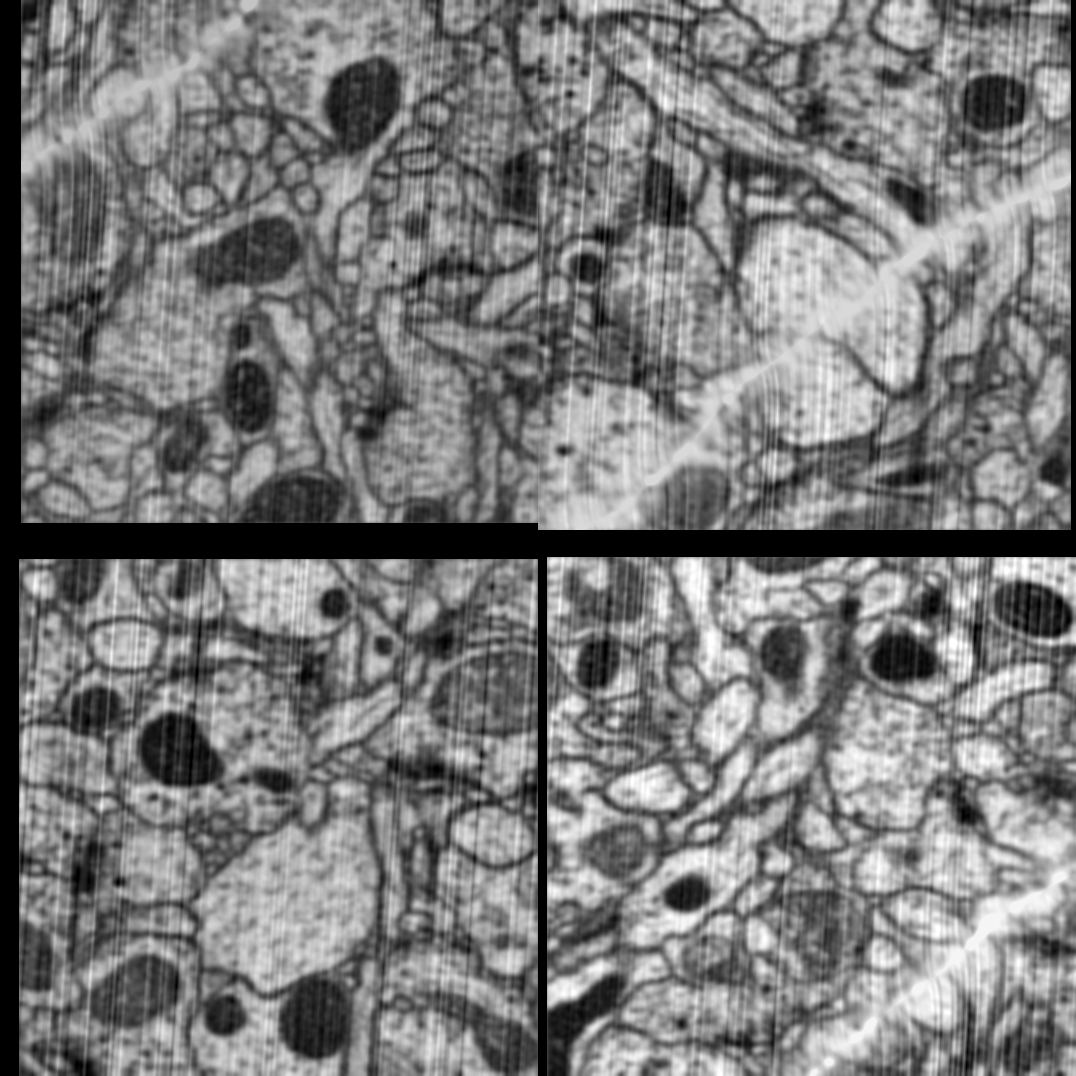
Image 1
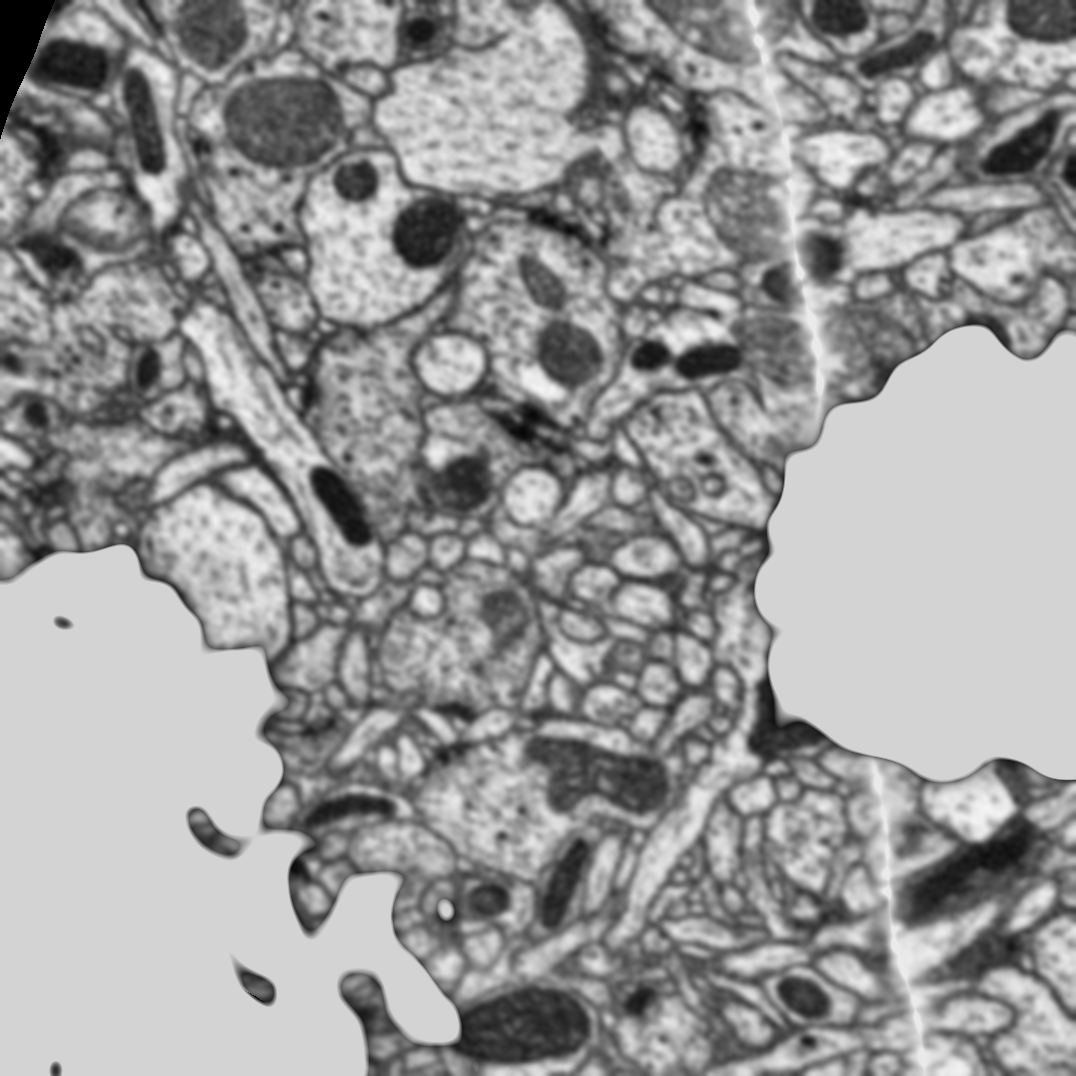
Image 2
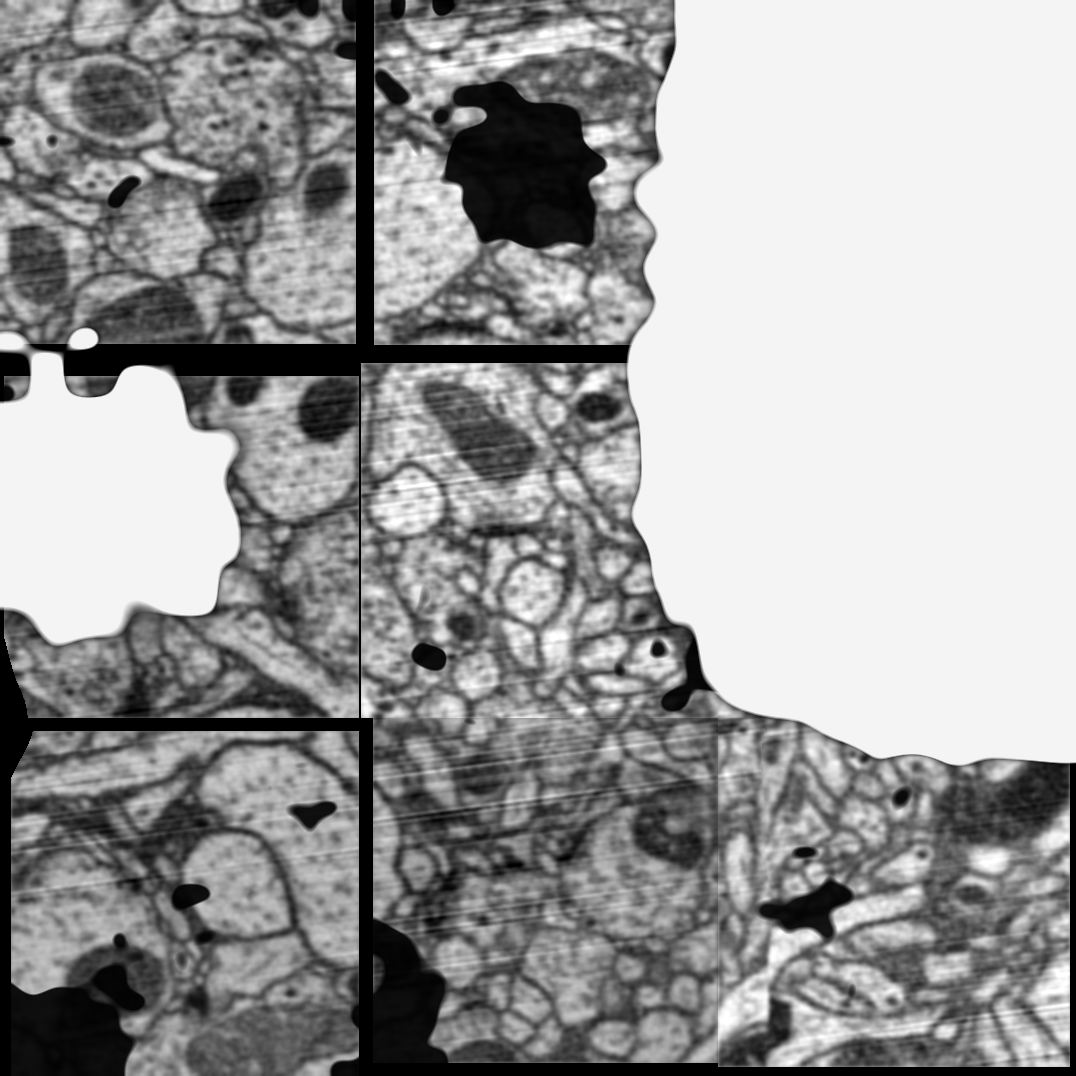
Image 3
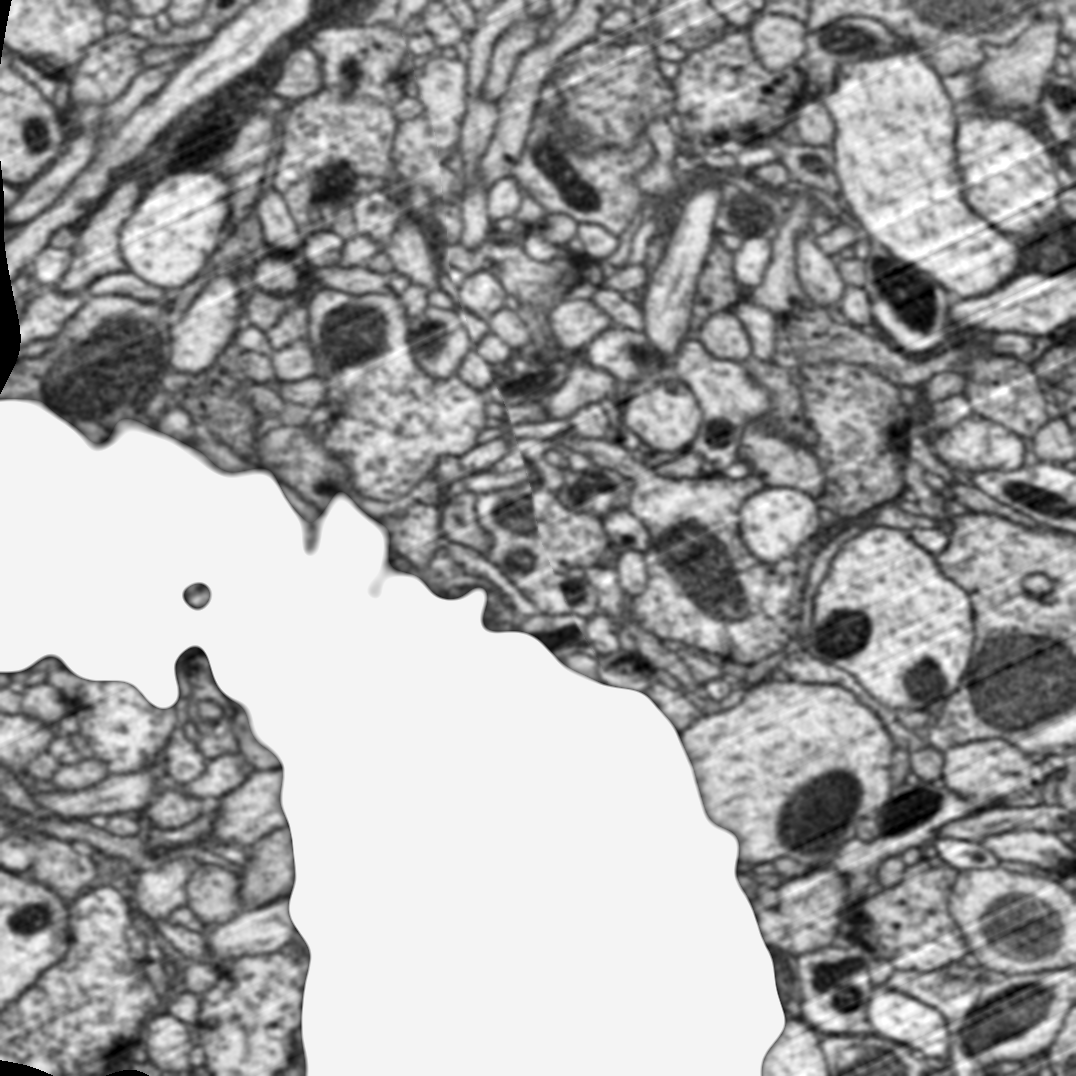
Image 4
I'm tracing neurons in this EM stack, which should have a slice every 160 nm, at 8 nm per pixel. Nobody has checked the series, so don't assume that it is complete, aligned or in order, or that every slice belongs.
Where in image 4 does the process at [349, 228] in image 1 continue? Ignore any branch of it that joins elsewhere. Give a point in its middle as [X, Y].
[358, 249]

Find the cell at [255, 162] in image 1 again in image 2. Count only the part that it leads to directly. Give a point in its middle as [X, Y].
[646, 725]

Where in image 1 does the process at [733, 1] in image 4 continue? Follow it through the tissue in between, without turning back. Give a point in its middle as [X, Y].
[58, 498]

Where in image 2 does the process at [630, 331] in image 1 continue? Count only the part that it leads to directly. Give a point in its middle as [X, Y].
[109, 457]

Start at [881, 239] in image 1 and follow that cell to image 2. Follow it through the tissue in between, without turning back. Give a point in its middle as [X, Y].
[249, 484]

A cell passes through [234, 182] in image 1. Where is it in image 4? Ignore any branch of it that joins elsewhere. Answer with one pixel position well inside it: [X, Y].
[479, 291]

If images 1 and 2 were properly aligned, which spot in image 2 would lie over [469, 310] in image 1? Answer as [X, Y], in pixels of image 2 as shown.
[784, 934]

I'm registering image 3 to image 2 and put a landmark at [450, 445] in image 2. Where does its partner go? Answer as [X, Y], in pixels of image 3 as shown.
[433, 584]

